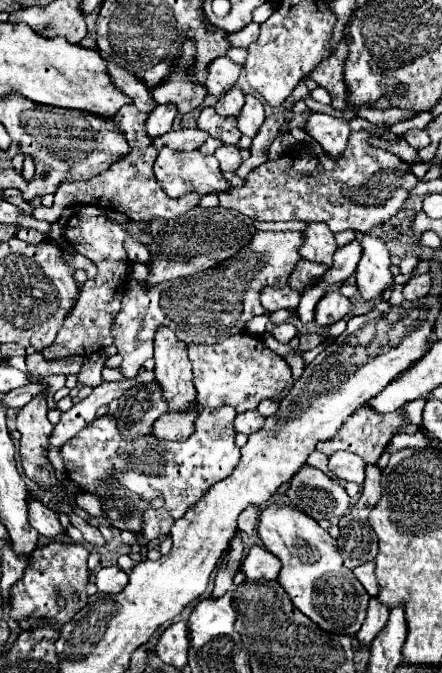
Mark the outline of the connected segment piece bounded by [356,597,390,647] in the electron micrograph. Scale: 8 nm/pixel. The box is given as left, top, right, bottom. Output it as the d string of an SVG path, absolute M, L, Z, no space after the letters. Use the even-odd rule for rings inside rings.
M372 597L372 599L370 599L368 611L366 611L366 621L364 621L364 625L360 627L360 631L356 633L360 645L368 647L368 645L372 643L372 639L378 635L378 631L386 625L388 613L390 613L390 607L388 607L386 603L380 603L378 597Z

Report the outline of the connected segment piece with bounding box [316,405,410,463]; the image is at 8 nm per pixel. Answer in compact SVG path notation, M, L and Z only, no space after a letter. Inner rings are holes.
M368 405L360 407L360 411L356 411L346 423L344 427L338 431L338 435L334 435L332 439L318 443L316 449L320 449L326 455L332 455L334 451L350 451L350 453L358 453L366 463L376 463L380 459L380 455L384 453L386 445L390 443L390 439L398 433L398 429L410 425L408 417L404 415L404 409L396 411L396 413L388 413L388 415L380 415L378 411L372 411Z

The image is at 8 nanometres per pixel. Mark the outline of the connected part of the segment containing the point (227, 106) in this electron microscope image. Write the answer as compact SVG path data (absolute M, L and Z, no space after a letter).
M232 85L232 87L218 99L218 103L216 103L214 107L216 107L216 111L218 111L220 115L224 115L224 117L228 117L228 115L238 117L242 105L244 105L244 93L242 93L242 89L240 89L238 85Z

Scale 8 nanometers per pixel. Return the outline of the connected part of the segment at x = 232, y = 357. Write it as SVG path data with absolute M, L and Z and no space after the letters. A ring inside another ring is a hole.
M236 333L216 345L188 345L188 357L194 371L194 387L198 393L198 405L222 407L232 405L238 413L256 409L266 397L278 397L288 385L294 383L290 365L270 351L262 337L250 333Z

